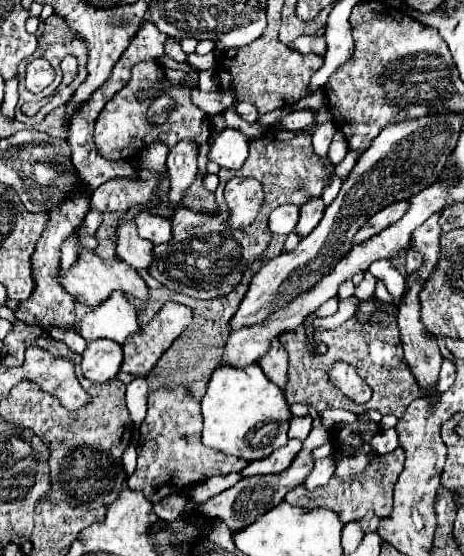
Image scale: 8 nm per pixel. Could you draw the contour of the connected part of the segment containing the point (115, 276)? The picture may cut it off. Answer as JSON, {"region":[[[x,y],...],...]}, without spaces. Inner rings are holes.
{"region":[[[83,251],[77,263],[67,273],[59,273],[59,279],[69,295],[77,297],[81,303],[91,305],[91,307],[107,301],[107,297],[111,297],[113,291],[123,291],[127,293],[127,297],[137,299],[143,305],[149,301],[149,285],[143,281],[143,277],[135,269],[131,269],[129,265],[117,259],[103,261],[93,251]]]}

